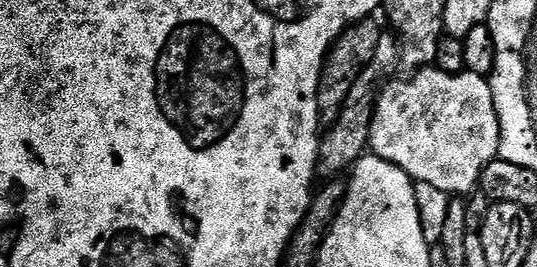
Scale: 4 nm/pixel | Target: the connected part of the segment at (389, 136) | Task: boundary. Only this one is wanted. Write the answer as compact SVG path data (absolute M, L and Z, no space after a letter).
M432 66L420 68L407 79L411 80L396 78L381 89L375 104L375 118L371 123L370 151L385 162L405 170L412 180L429 182L448 194L476 191L485 166L499 156L501 139L499 115L488 77L468 70L443 72L438 66Z

